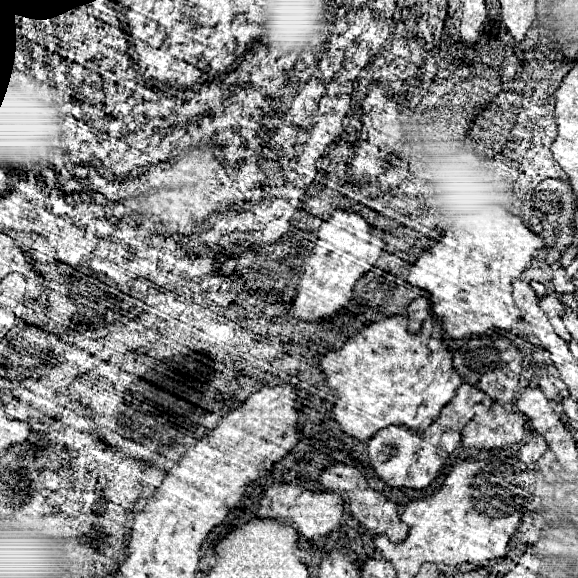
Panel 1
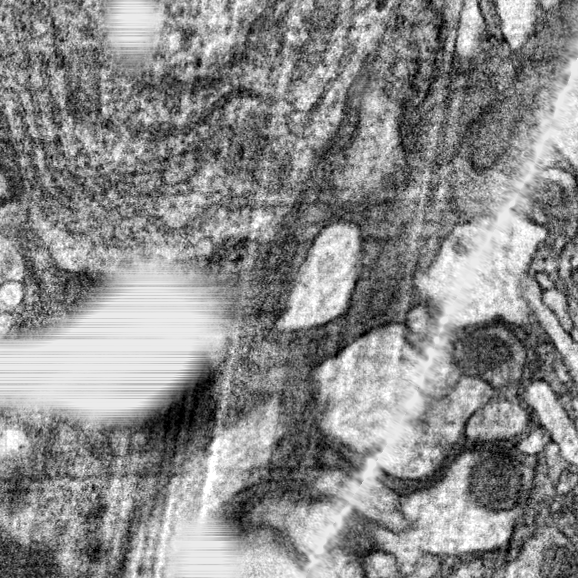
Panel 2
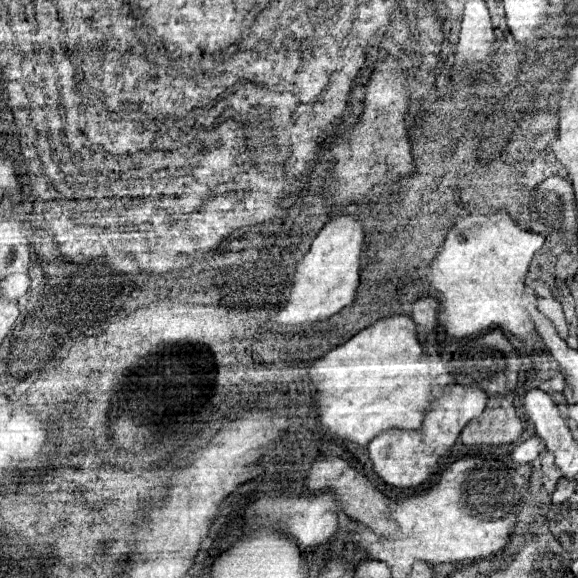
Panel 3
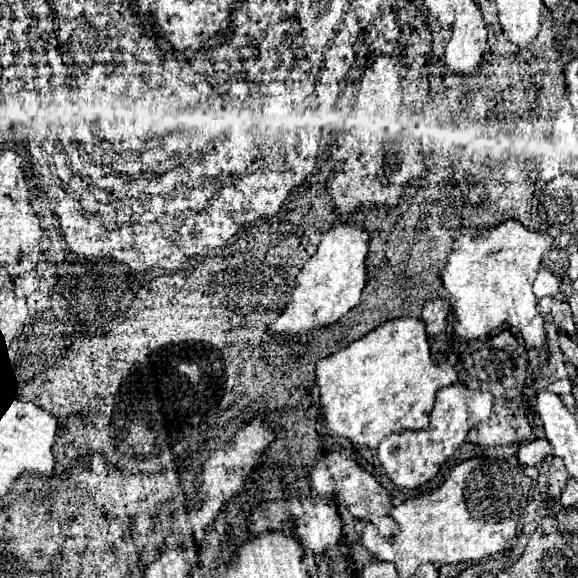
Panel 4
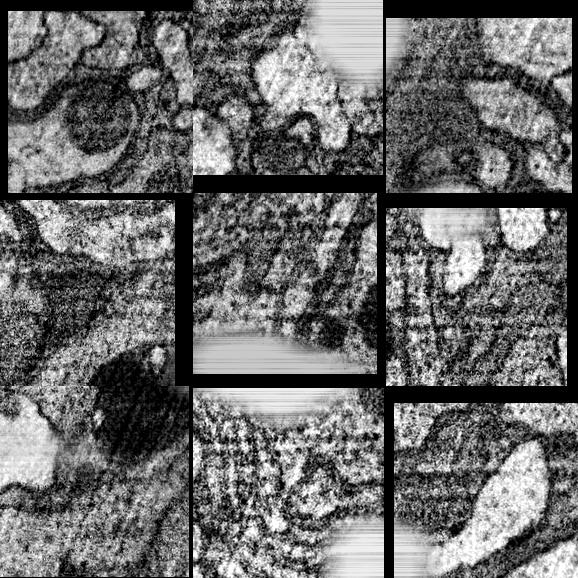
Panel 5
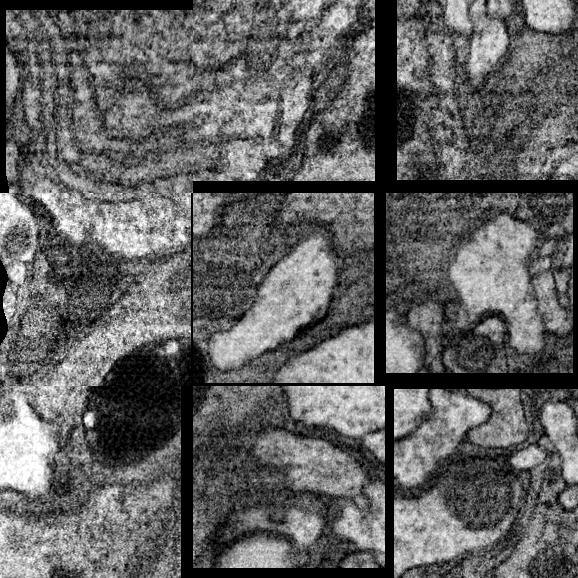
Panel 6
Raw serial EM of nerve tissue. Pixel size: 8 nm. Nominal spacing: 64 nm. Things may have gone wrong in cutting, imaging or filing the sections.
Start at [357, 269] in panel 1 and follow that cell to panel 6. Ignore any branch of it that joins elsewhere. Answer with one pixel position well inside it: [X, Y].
[295, 293]

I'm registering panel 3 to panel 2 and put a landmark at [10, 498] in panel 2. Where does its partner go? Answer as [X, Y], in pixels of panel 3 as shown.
[14, 490]

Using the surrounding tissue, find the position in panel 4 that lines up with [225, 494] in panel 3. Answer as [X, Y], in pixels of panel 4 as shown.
[233, 495]

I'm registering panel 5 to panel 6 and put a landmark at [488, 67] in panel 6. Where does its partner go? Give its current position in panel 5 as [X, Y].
[466, 287]

